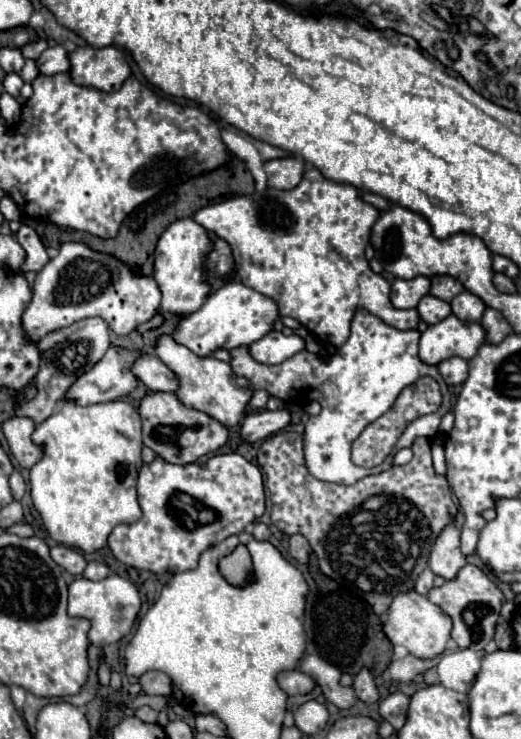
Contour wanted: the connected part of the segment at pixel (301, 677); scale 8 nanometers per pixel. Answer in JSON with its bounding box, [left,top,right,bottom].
[277,671,315,695]

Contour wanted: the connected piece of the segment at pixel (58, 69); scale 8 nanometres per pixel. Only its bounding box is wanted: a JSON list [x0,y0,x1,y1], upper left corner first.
[37,45,71,75]

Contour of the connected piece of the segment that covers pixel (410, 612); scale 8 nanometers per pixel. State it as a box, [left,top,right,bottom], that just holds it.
[383,591,451,659]

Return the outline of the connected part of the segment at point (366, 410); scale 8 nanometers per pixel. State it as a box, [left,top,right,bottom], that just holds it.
[231,309,451,485]

